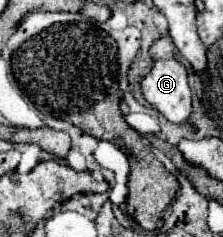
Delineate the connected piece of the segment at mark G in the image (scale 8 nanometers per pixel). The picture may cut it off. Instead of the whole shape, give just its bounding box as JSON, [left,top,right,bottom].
[141,32,191,124]

